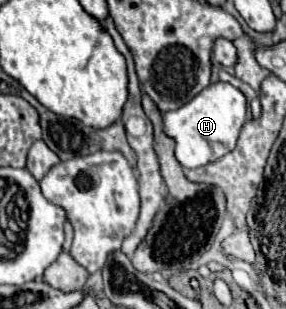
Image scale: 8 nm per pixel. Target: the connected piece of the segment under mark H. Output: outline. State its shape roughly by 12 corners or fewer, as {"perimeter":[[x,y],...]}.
{"perimeter":[[229,82],[165,112],[183,168],[231,152],[247,98]]}

